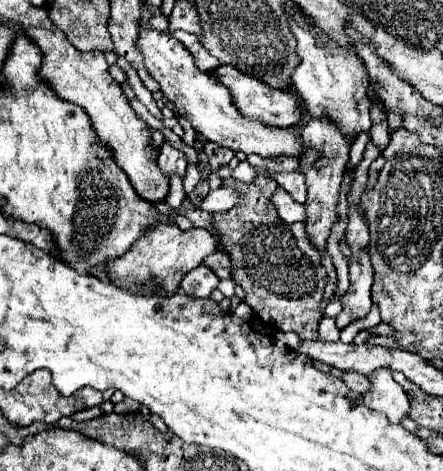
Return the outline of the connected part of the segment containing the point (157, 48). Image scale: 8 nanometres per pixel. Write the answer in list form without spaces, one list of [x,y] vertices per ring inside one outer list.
[[[139,25],[139,39],[137,47],[143,53],[145,67],[149,75],[161,85],[161,91],[165,97],[177,107],[181,117],[185,117],[197,133],[201,133],[205,139],[227,147],[231,151],[243,151],[243,153],[257,153],[261,157],[279,157],[279,155],[295,155],[299,157],[303,147],[301,139],[293,129],[279,129],[279,127],[269,127],[261,125],[257,121],[249,121],[237,113],[235,105],[231,103],[231,95],[213,77],[207,73],[199,71],[193,63],[193,55],[171,35],[161,33],[157,29],[145,29]]]

